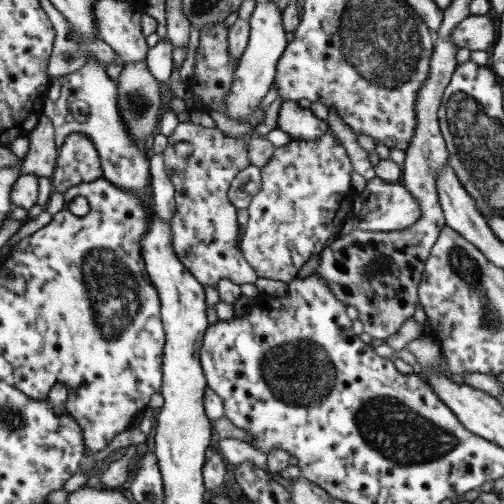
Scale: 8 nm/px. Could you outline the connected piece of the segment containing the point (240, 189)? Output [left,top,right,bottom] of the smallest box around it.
[229,165,263,208]

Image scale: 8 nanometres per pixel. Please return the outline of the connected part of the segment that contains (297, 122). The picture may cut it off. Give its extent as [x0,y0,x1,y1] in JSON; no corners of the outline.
[277,99,329,141]

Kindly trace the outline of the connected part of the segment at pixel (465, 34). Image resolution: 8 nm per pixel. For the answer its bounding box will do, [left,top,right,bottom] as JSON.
[450,15,496,50]

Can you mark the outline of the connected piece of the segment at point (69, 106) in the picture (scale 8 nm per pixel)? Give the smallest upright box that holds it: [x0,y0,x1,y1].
[44,57,154,200]

